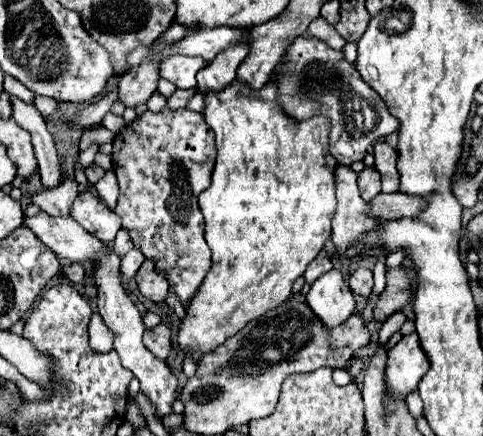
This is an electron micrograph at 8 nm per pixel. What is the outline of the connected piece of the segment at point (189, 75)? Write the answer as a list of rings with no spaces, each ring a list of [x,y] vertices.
[[[171,56],[159,64],[159,76],[175,84],[177,88],[195,88],[195,74],[207,66],[203,58]]]

